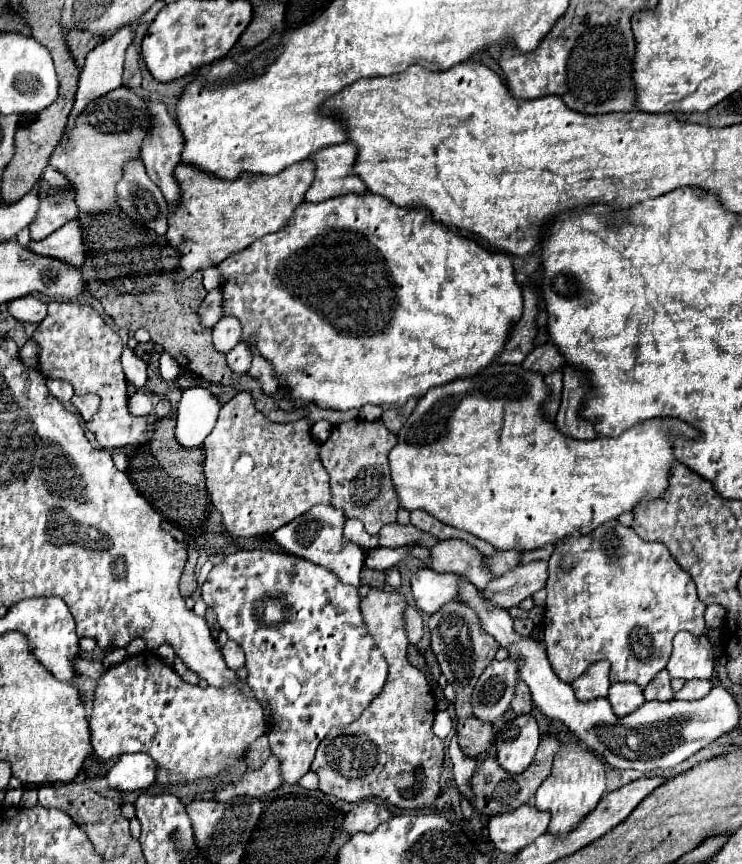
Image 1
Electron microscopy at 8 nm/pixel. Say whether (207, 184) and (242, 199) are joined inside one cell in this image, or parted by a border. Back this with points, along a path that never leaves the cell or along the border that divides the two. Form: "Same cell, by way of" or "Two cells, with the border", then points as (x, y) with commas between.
Same cell, by way of (218, 198), (241, 197)

